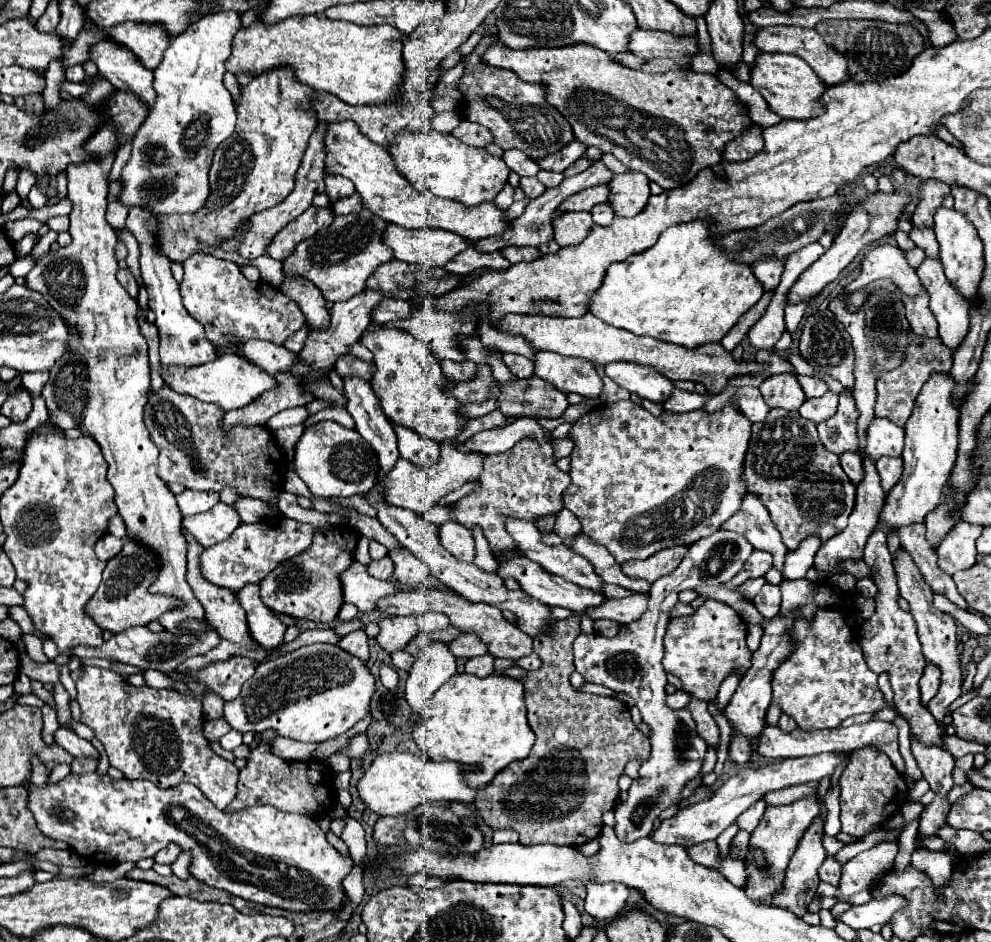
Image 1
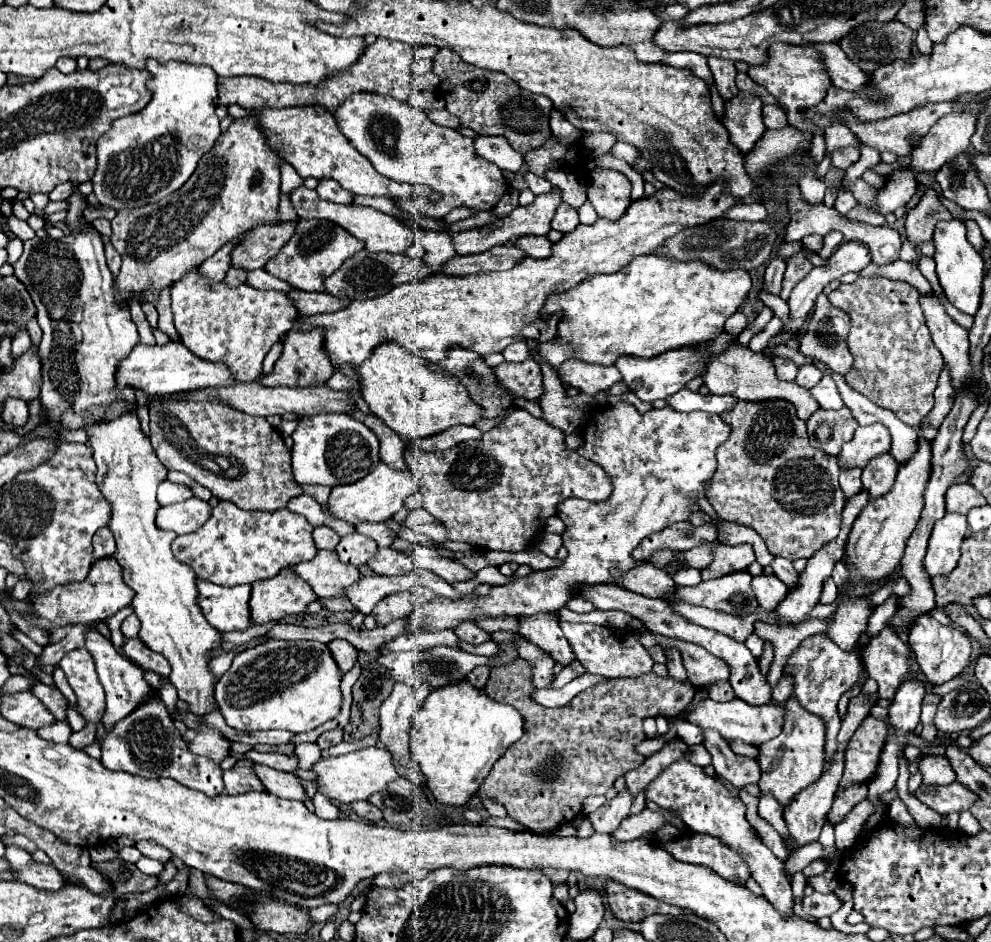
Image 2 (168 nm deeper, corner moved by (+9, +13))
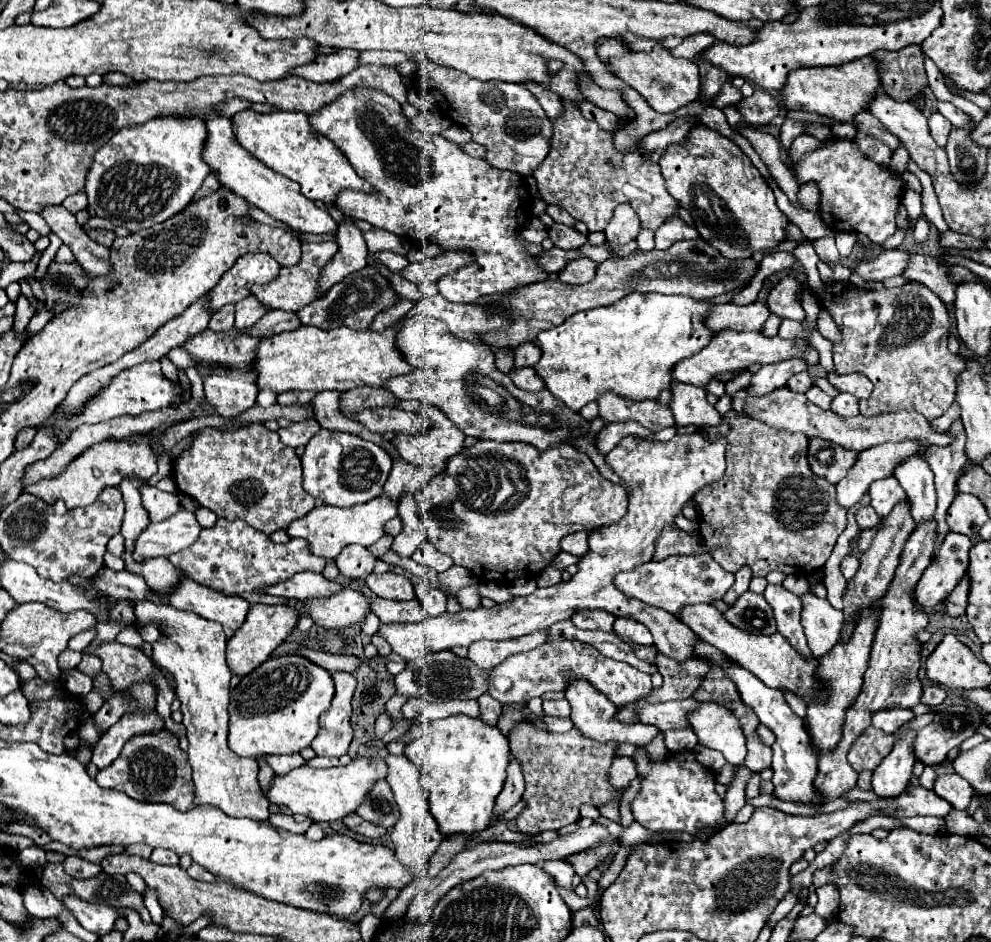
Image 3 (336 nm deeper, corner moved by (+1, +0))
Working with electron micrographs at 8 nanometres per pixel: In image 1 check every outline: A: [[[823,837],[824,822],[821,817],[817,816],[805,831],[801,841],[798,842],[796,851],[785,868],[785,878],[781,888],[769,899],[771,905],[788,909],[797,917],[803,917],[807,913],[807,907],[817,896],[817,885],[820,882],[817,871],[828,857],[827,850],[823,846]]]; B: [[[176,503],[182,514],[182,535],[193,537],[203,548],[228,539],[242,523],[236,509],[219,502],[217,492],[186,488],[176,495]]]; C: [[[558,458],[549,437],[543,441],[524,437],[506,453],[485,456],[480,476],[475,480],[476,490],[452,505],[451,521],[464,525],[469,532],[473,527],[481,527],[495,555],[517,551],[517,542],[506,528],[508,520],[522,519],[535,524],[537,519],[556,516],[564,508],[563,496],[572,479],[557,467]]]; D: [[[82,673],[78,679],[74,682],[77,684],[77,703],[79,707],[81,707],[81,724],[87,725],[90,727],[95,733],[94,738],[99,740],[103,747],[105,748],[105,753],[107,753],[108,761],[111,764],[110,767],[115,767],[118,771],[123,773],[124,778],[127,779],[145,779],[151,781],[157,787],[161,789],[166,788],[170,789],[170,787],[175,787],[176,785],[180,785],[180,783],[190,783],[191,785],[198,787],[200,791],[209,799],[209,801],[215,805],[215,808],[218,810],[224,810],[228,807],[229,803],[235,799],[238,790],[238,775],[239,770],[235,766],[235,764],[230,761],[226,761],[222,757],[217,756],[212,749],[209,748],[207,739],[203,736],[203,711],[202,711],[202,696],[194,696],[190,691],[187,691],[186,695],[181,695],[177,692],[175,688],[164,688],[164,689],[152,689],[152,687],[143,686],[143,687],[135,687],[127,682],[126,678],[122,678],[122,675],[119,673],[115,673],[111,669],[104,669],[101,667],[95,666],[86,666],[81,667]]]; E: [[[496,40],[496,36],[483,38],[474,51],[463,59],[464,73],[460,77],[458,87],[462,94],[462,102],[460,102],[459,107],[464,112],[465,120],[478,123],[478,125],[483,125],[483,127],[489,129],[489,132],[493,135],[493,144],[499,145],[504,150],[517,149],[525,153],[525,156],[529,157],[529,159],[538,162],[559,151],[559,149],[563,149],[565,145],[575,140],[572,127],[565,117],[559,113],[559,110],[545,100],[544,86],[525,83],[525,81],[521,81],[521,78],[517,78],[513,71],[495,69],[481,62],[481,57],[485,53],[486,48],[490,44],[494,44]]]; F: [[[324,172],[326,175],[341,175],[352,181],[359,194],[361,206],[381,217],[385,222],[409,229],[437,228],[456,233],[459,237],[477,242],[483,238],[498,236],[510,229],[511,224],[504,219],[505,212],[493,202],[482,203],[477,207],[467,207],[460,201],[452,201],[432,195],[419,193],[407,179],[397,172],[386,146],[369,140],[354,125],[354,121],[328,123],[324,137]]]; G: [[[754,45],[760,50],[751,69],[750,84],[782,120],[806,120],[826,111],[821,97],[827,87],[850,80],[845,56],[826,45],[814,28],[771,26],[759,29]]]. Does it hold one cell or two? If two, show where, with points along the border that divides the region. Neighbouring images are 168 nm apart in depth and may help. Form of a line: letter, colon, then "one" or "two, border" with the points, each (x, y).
A: one
B: two, border (218, 502), (203, 512), (182, 516)
C: one
D: one
E: one
F: one
G: two, border (760, 52), (783, 52), (800, 56), (827, 86)

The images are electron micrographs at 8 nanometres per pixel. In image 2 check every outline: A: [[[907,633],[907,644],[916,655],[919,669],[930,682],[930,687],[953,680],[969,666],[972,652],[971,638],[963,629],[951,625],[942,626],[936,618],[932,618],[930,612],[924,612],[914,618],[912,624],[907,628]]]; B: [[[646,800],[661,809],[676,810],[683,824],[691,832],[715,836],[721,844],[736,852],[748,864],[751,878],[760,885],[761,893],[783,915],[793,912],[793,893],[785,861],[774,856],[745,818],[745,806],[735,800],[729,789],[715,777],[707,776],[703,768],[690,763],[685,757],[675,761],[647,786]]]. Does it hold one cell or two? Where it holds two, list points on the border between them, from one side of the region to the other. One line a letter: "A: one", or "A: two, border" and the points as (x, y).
A: one
B: one

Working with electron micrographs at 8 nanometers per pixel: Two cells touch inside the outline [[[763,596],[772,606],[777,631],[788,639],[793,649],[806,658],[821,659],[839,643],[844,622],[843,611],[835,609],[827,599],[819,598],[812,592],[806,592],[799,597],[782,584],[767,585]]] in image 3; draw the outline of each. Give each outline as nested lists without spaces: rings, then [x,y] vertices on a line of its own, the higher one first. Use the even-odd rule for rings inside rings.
[[[782,584],[767,585],[763,596],[772,606],[777,631],[788,639],[792,648],[796,649],[798,653],[803,654],[806,658],[812,658],[803,622],[801,622],[803,604],[800,597],[785,589]]]
[[[812,592],[800,597],[803,604],[801,622],[811,651],[812,658],[821,659],[840,640],[844,617],[843,611],[835,609],[827,599],[819,598]]]

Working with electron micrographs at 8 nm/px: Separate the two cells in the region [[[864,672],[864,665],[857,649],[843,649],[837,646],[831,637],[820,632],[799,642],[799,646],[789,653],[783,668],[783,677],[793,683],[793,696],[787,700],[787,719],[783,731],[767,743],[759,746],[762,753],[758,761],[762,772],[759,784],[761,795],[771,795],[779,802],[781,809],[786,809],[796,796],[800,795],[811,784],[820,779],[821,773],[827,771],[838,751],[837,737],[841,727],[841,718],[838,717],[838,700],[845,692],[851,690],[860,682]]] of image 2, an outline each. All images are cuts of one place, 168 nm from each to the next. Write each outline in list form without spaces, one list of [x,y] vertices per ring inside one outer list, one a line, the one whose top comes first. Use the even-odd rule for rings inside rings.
[[[820,632],[805,638],[799,642],[799,646],[789,653],[783,668],[783,677],[793,683],[793,697],[805,712],[816,715],[824,721],[825,758],[823,760],[823,771],[827,771],[838,751],[837,737],[841,727],[841,718],[838,717],[838,700],[845,692],[851,690],[860,682],[864,672],[864,665],[857,649],[843,649],[837,646],[831,637]]]
[[[793,696],[785,704],[787,719],[783,731],[767,743],[759,746],[762,753],[758,761],[762,772],[759,784],[761,795],[771,795],[779,802],[781,809],[786,809],[796,796],[820,779],[825,758],[825,724],[816,715],[805,712]]]

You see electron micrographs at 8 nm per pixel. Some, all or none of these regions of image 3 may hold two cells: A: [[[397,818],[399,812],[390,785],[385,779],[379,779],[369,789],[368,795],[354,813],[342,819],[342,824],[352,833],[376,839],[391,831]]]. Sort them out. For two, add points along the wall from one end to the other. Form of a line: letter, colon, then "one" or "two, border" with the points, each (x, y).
A: two, border (354, 813), (364, 820), (383, 826), (387, 830)

